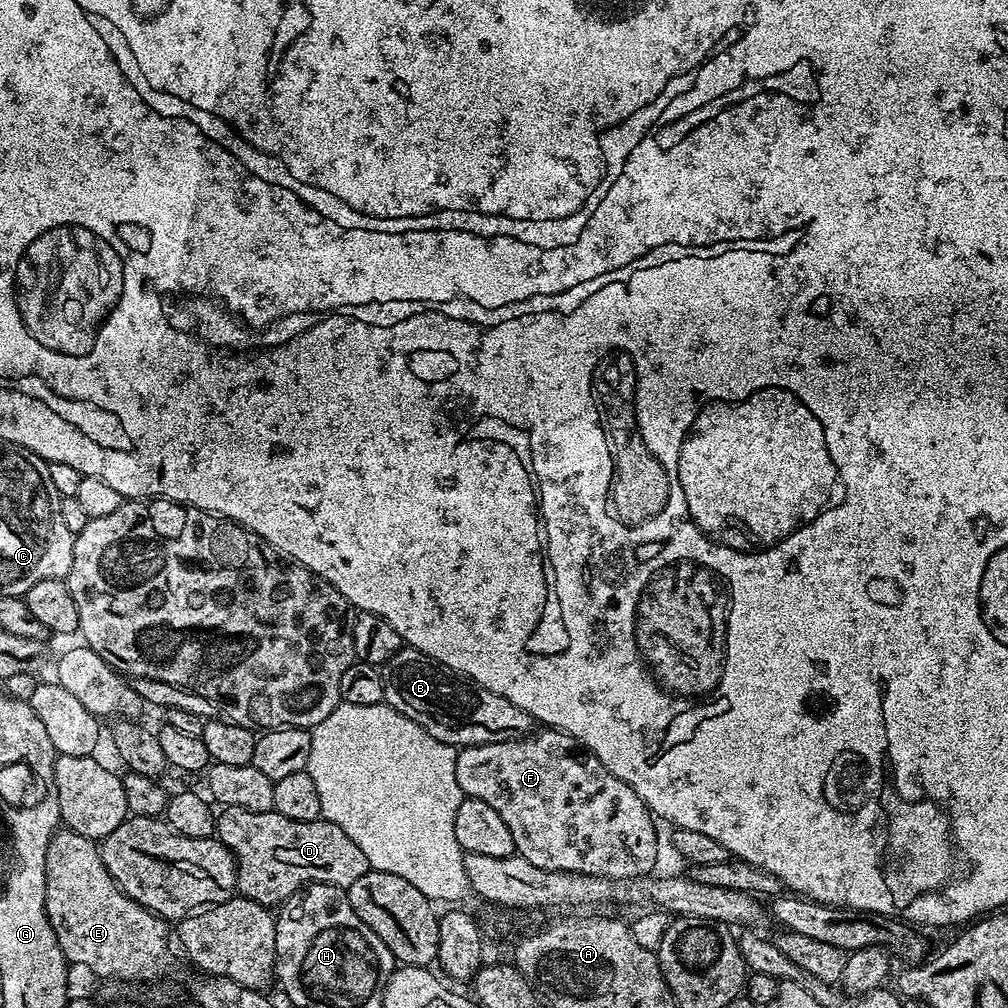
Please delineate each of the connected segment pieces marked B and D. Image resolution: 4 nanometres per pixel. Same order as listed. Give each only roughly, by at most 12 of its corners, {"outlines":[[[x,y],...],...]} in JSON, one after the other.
{"outlines":[[[422,650],[382,666],[384,703],[459,750],[521,740],[526,710]],[[224,808],[215,839],[239,895],[283,904],[307,884],[347,890],[369,872],[323,818]]]}

